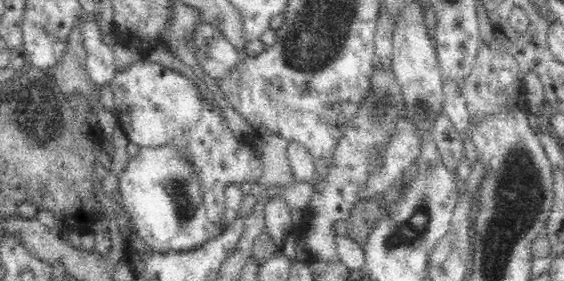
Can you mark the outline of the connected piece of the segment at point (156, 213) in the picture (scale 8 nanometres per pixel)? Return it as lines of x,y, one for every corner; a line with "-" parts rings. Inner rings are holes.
185,130
185,138
169,138
161,144
139,145
138,152
127,159
124,172
119,176
120,192
133,221
137,224
137,231
155,251
195,249
213,238
221,238
221,234
225,234
229,224
237,218
242,202
241,185
227,184
225,216
219,225
208,222
203,182
200,182
199,174
188,158
191,150
189,132
191,130

